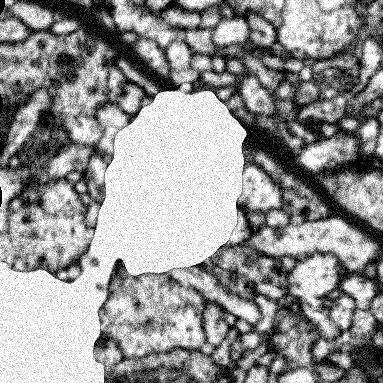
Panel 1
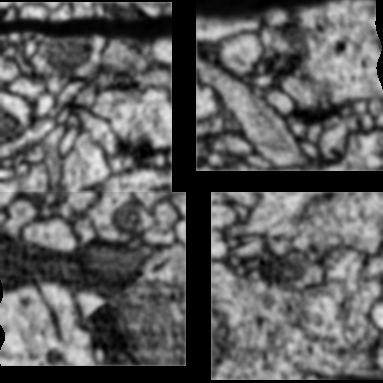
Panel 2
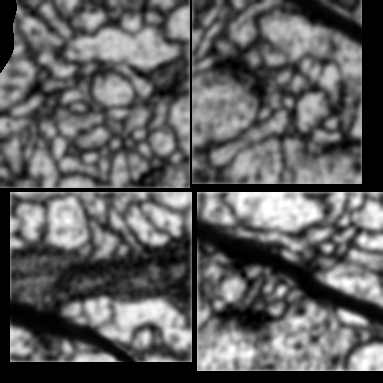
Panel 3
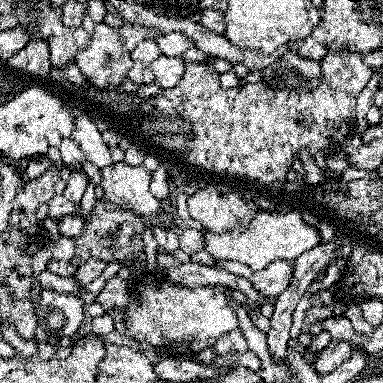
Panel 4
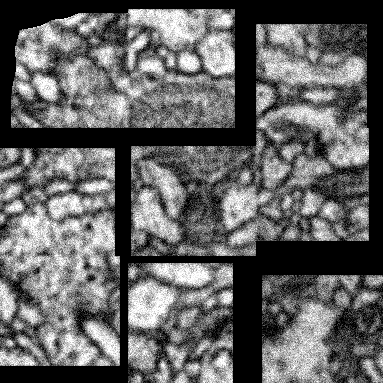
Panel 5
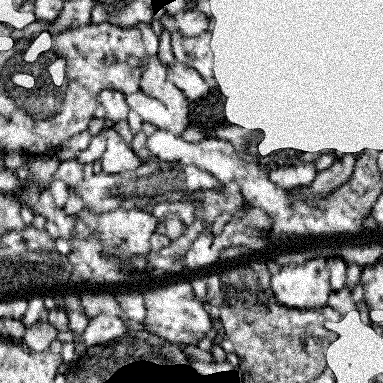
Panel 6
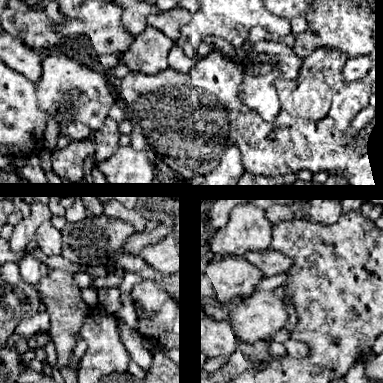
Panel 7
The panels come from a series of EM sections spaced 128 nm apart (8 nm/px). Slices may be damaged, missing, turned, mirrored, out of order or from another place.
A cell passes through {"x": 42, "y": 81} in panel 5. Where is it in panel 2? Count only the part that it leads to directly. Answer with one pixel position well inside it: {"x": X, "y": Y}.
{"x": 375, "y": 266}

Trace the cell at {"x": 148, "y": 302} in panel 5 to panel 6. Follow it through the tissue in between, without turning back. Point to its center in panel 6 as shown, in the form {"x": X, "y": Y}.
{"x": 308, "y": 286}

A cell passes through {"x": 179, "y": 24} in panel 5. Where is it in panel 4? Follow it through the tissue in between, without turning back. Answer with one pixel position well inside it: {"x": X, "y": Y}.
{"x": 262, "y": 14}

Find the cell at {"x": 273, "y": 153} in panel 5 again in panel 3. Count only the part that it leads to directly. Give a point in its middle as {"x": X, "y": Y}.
{"x": 143, "y": 341}

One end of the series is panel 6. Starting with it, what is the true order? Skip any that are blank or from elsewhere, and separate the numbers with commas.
6, 1, 3, 4, 2, 7, 5

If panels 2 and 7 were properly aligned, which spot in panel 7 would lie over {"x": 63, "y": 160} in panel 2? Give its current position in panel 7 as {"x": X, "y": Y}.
{"x": 81, "y": 348}

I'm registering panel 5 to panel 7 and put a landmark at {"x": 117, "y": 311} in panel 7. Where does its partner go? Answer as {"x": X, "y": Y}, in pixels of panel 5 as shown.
{"x": 223, "y": 330}

